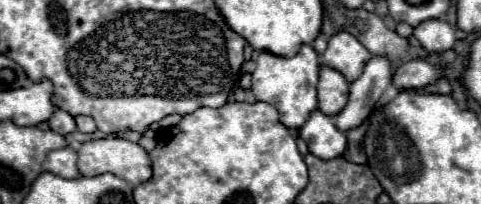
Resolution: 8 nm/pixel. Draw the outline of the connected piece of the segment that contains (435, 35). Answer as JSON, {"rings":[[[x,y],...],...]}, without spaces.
{"rings":[[[429,19],[423,21],[415,27],[413,33],[419,43],[429,51],[429,53],[439,53],[439,51],[447,51],[453,47],[455,43],[455,31],[453,27],[443,21],[443,19]]]}

